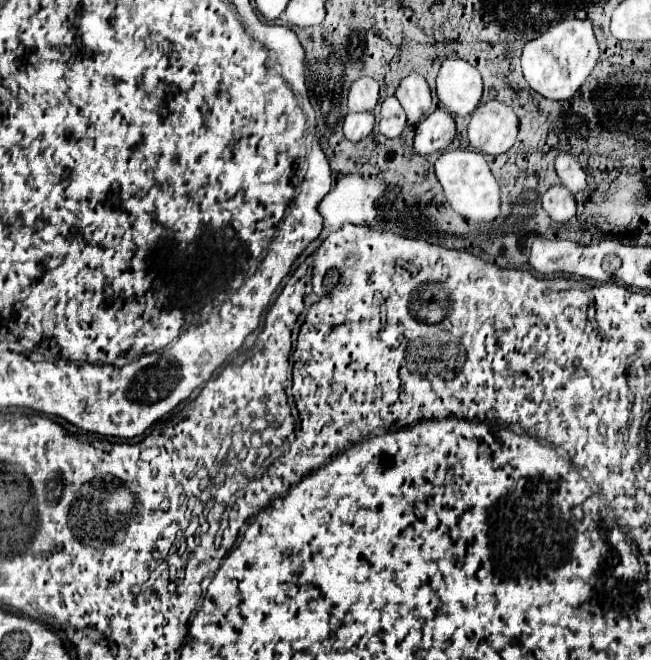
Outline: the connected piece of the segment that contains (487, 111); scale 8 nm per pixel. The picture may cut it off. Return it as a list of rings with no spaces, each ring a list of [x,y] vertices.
[[[492,99],[482,103],[468,125],[470,145],[482,153],[506,153],[518,137],[518,117],[512,107]]]

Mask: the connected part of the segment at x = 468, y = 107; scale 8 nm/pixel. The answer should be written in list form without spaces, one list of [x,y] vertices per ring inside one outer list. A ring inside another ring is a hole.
[[[448,59],[442,63],[436,77],[436,95],[452,115],[470,115],[482,97],[480,73],[462,59]]]

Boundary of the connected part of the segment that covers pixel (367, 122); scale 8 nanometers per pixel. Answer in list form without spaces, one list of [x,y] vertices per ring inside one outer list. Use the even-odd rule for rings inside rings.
[[[348,113],[344,119],[344,137],[350,141],[360,141],[372,133],[374,115],[372,113]]]

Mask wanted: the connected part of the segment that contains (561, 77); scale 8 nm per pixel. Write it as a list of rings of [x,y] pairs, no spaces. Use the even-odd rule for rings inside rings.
[[[572,19],[548,29],[540,37],[528,41],[522,51],[522,71],[528,85],[548,99],[570,99],[594,71],[600,47],[594,37],[592,21]]]

